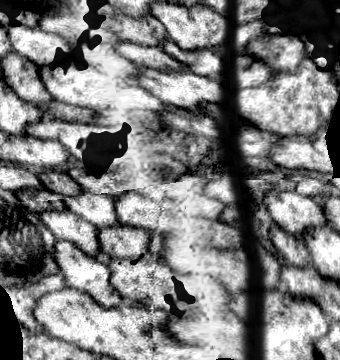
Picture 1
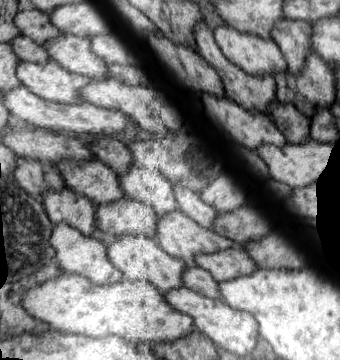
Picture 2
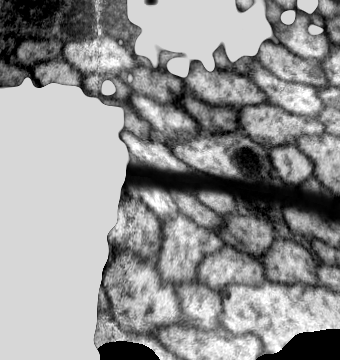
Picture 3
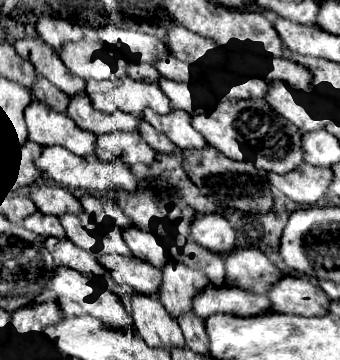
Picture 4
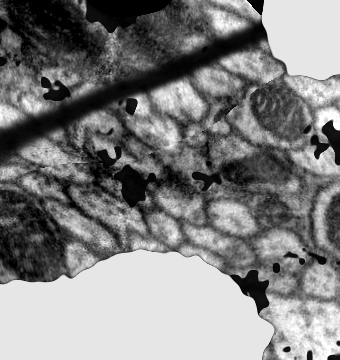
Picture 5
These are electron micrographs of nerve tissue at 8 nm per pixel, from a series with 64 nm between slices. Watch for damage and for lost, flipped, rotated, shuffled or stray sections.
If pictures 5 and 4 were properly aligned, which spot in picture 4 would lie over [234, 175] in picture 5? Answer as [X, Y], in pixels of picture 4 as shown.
[221, 194]

